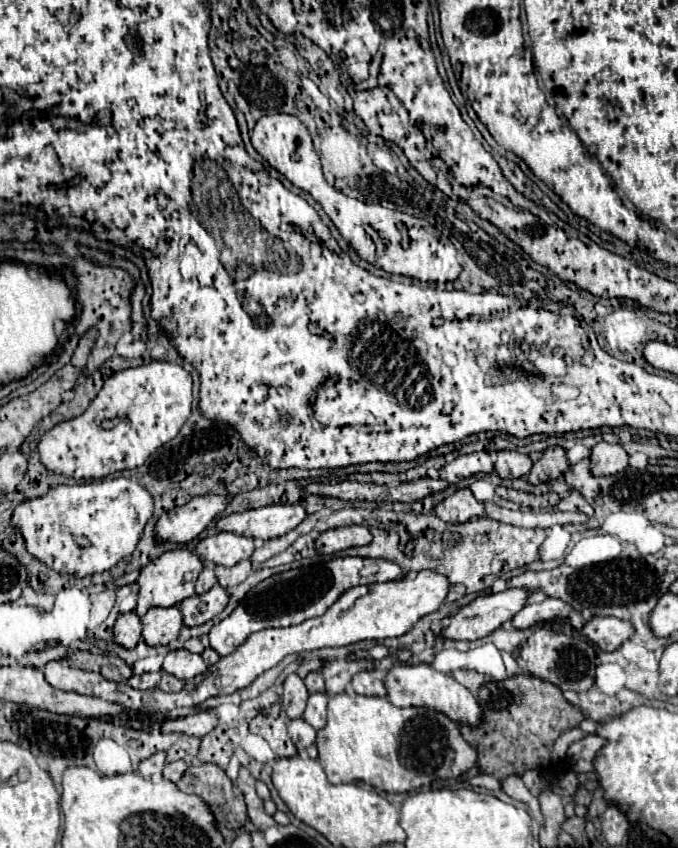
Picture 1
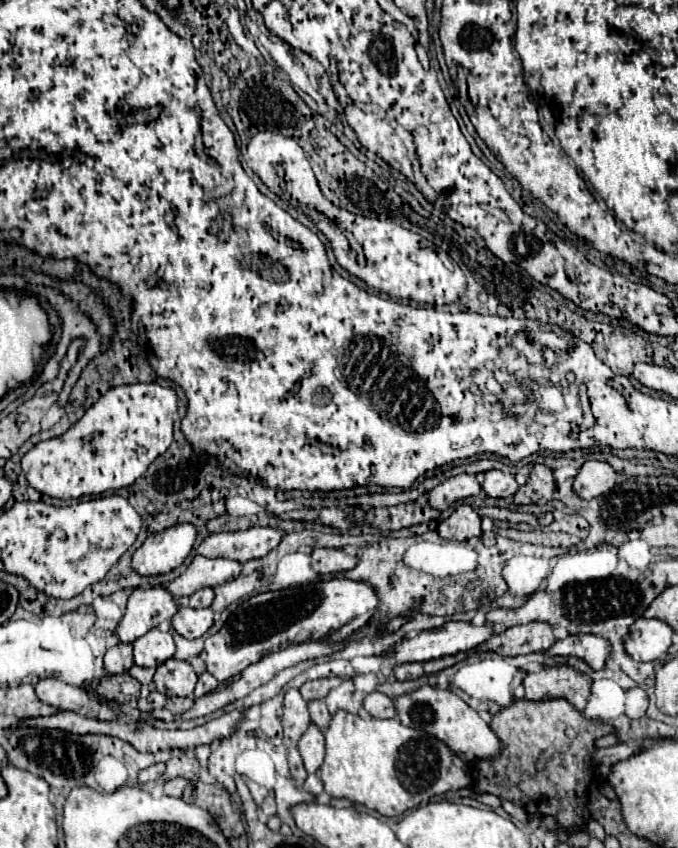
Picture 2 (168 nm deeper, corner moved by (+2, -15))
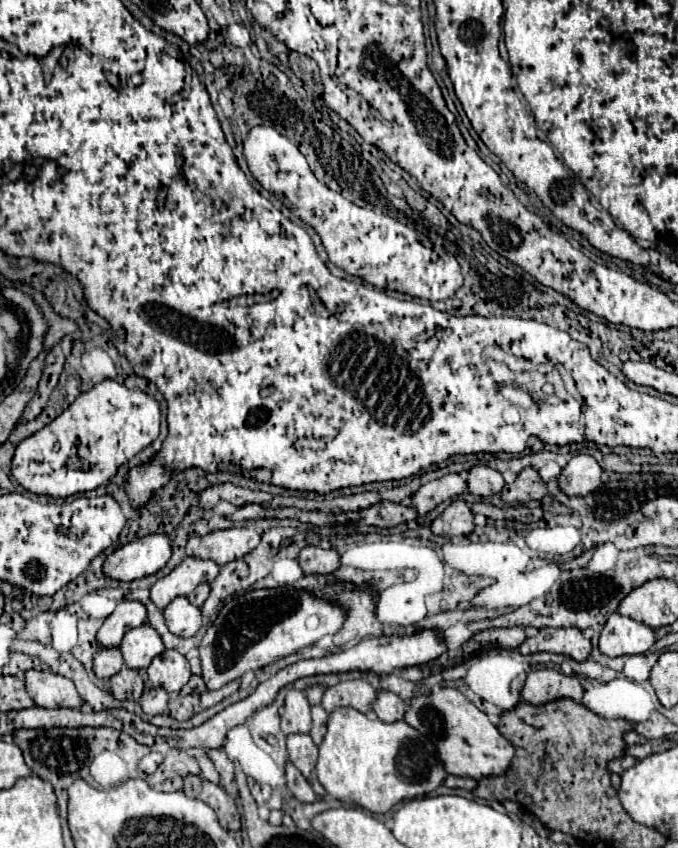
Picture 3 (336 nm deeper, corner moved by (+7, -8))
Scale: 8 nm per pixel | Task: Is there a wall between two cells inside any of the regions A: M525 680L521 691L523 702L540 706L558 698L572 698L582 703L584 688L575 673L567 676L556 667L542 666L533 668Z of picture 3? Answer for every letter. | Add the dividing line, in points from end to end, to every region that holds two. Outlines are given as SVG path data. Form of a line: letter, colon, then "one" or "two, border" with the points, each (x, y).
A: one

